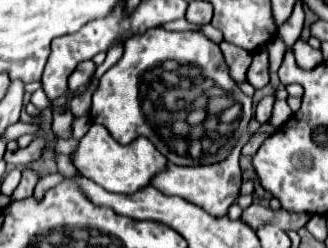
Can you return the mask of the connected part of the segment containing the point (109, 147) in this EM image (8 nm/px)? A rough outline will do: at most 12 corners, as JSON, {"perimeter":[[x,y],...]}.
{"perimeter":[[92,124],[76,170],[108,192],[134,194],[166,168],[146,138],[118,144]]}

